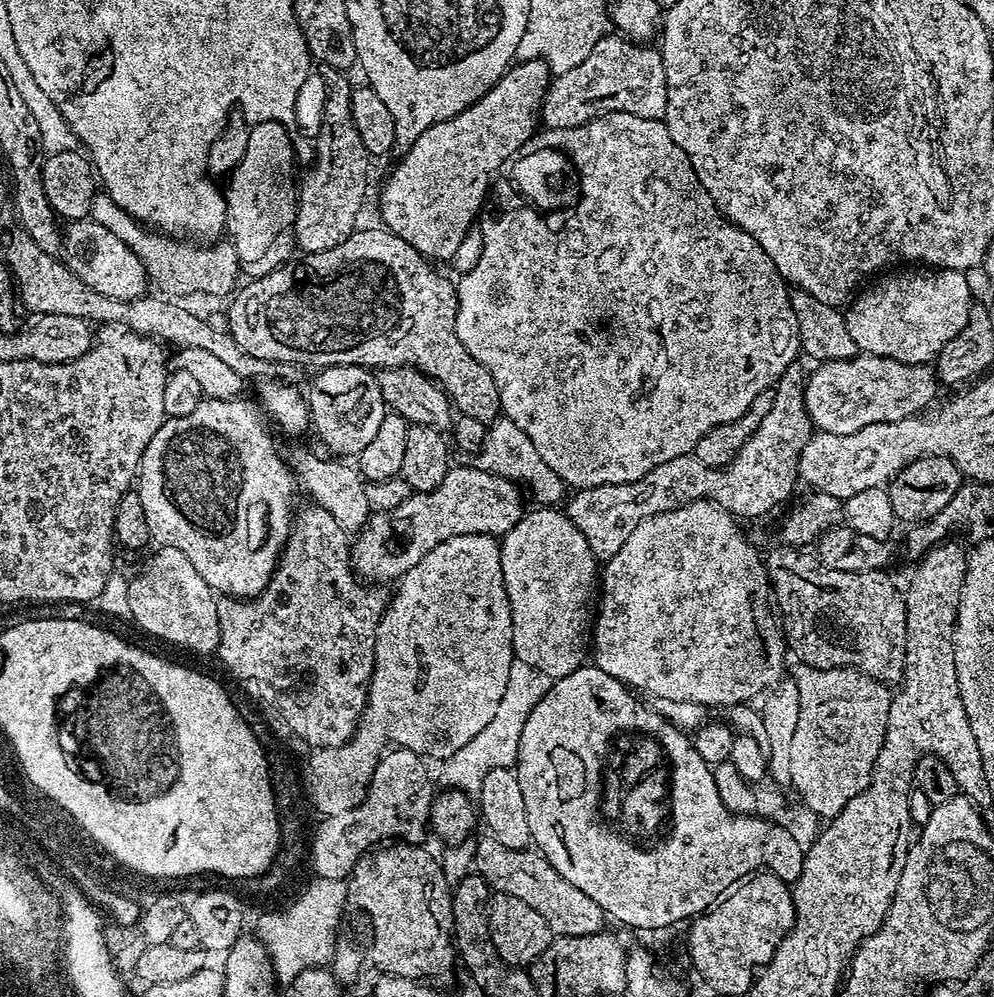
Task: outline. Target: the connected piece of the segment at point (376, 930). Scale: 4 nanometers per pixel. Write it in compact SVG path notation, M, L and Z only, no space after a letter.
M403 842L393 843L390 846L381 847L379 850L369 851L360 857L353 866L353 870L346 879L346 900L360 912L368 915L372 923L372 945L367 945L366 952L381 969L381 973L390 976L401 976L407 980L427 981L427 976L444 976L452 968L452 963L457 963L458 957L454 947L454 941L449 929L440 925L436 916L444 918L452 915L452 894L449 882L443 874L441 861L427 852L426 847L420 844Z

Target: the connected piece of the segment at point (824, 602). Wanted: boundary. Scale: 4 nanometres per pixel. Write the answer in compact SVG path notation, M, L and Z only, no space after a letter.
M779 547L766 556L768 582L772 585L774 604L782 617L786 644L791 655L793 652L800 664L811 668L855 668L883 684L899 685L904 679L906 662L906 602L901 585L899 588L884 570L834 570L803 547Z

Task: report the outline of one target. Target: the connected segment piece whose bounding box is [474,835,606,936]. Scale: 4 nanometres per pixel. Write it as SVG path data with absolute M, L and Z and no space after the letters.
M485 835L484 840L475 841L475 871L487 882L489 889L496 894L510 894L520 901L526 902L526 906L538 910L542 918L546 918L546 926L550 926L553 934L558 936L581 936L582 934L594 934L605 927L606 917L602 906L594 902L578 886L566 882L546 857L539 851L523 848L522 850L510 850L510 846L502 846L492 836Z

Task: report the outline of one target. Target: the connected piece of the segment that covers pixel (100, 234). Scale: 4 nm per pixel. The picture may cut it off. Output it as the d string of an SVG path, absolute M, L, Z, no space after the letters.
M91 218L86 220L70 220L62 228L62 263L90 290L102 294L106 298L114 298L118 302L138 300L149 291L150 281L144 263L122 242L122 238L110 234L106 226L98 226Z

